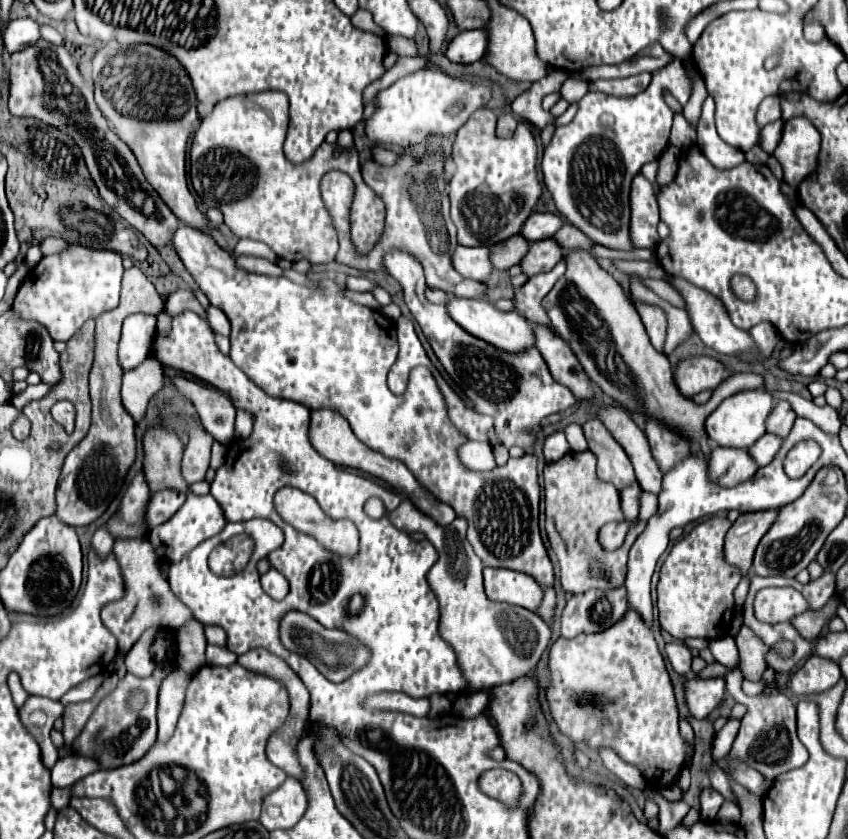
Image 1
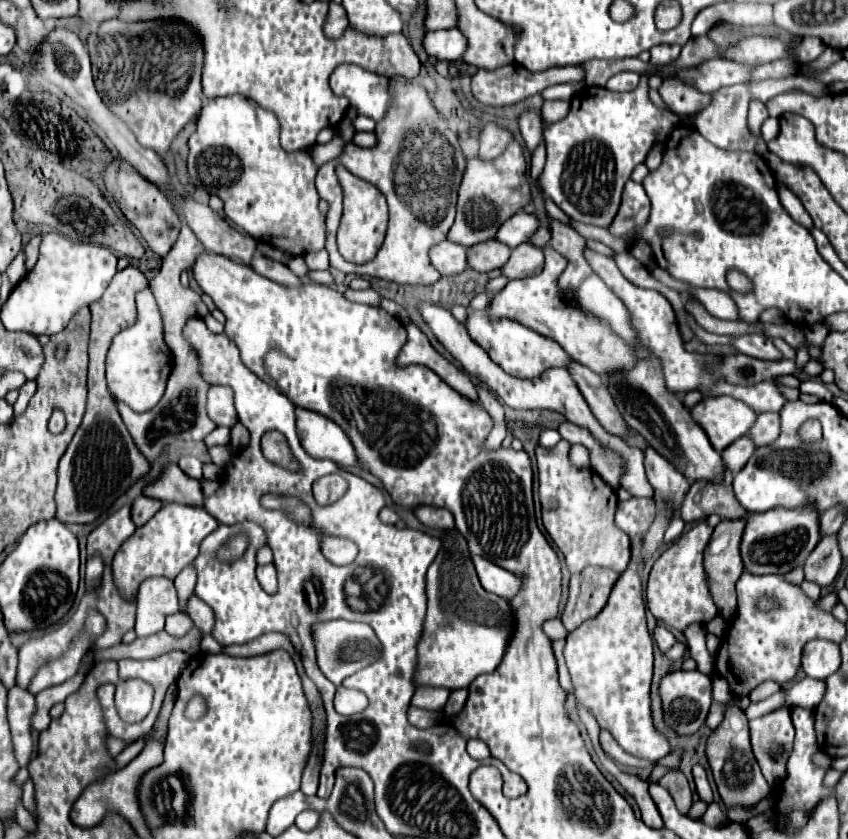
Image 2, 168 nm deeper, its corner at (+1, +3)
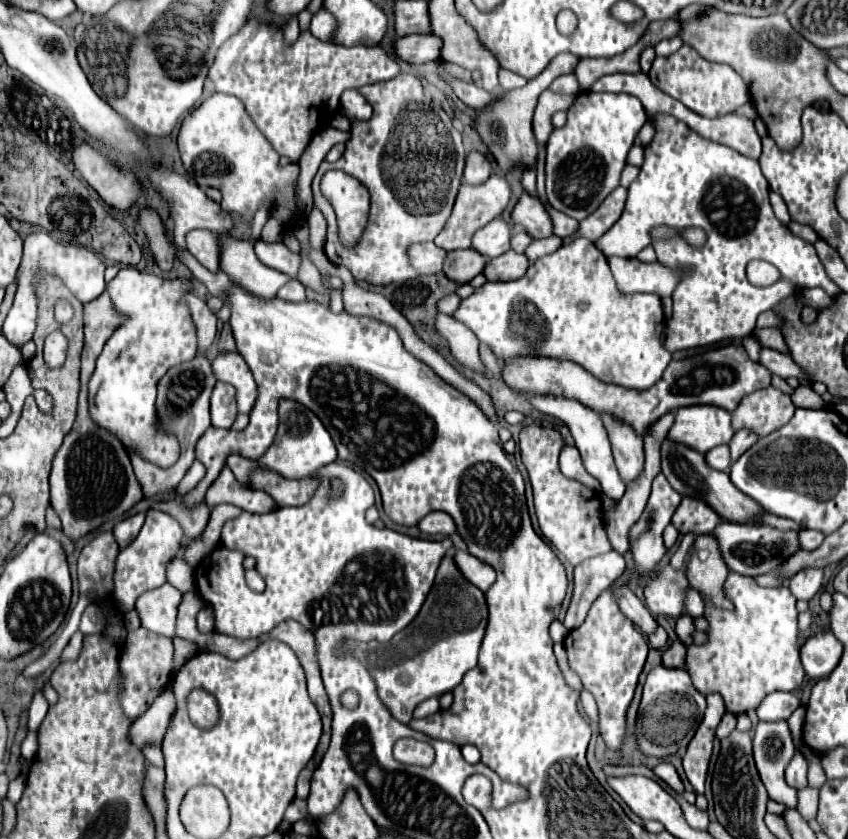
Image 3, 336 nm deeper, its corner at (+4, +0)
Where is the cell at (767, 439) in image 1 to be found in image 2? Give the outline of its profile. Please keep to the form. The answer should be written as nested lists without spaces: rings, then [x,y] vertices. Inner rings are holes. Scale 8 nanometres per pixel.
[[[744,436],[722,450],[722,460],[728,466],[728,470],[732,474],[736,474],[740,468],[744,468],[744,464],[748,462],[748,458],[752,456],[754,450],[756,450],[756,446],[752,444],[752,440],[748,440],[748,436]]]

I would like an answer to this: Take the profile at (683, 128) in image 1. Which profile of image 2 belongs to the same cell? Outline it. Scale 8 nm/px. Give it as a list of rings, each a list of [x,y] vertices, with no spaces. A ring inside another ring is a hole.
[[[666,76],[662,78],[662,86],[658,88],[660,96],[668,104],[670,110],[676,114],[694,114],[710,106],[708,102],[712,100],[712,94],[704,94],[692,84],[686,84],[684,80],[676,76]]]

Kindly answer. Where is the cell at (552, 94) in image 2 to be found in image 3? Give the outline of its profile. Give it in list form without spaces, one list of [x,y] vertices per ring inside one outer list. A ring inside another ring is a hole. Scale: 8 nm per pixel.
[[[569,73],[569,75],[561,75],[561,77],[557,77],[557,79],[551,83],[549,91],[553,91],[553,93],[561,93],[561,95],[575,95],[575,93],[579,93],[579,85],[577,85],[575,75]]]

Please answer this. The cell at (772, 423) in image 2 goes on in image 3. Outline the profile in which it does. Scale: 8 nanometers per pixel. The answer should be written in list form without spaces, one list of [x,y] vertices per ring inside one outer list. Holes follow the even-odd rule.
[[[741,429],[741,431],[737,431],[735,435],[733,435],[733,439],[731,439],[731,443],[729,443],[729,449],[731,449],[731,459],[733,461],[737,461],[753,443],[757,443],[757,433],[753,433],[753,431],[749,431],[749,429]]]

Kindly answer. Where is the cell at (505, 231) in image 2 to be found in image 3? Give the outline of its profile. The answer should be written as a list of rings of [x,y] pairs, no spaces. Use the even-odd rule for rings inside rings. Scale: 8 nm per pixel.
[[[493,219],[487,227],[481,227],[473,235],[473,245],[475,251],[481,251],[485,257],[493,259],[499,257],[501,253],[511,249],[511,229],[503,219]]]

